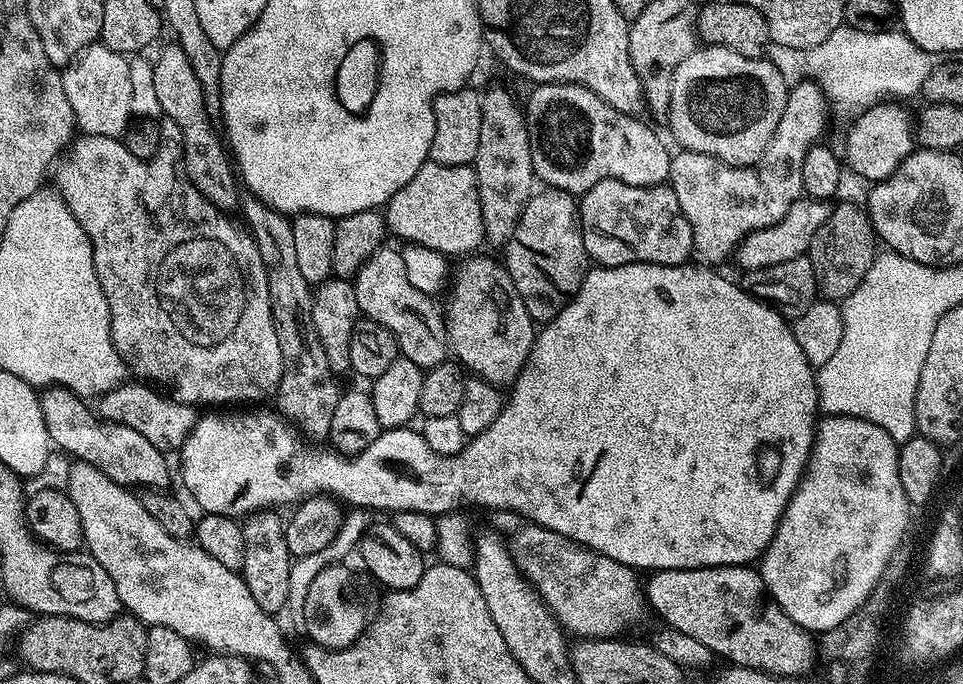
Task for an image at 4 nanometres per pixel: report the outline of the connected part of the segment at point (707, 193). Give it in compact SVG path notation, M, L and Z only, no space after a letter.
M804 80L800 84L793 84L788 89L788 97L786 98L786 110L782 110L782 122L778 122L778 130L774 130L774 138L770 138L770 142L766 146L766 150L762 154L762 158L756 161L755 164L747 166L733 166L730 164L723 164L718 158L714 158L710 154L702 154L701 152L689 152L687 150L680 150L673 155L670 162L670 174L667 178L667 183L674 190L674 198L678 198L678 206L682 206L682 214L686 214L686 222L690 222L690 230L692 231L692 247L695 255L701 256L701 261L712 262L708 260L724 260L733 255L736 247L743 242L748 235L754 230L762 230L766 226L774 226L774 222L778 222L786 214L786 210L790 210L790 206L794 206L796 200L804 196L804 187L802 186L802 164L806 162L806 154L810 149L815 147L820 136L824 132L824 127L828 124L828 106L830 107L830 100L826 95L825 89L821 87L816 80Z

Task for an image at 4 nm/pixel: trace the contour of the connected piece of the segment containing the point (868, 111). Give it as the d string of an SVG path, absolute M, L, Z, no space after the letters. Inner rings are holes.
M879 102L865 108L856 117L847 136L844 152L847 167L860 174L867 183L887 180L916 148L914 145L914 116L900 102ZM913 128L913 132L912 132Z

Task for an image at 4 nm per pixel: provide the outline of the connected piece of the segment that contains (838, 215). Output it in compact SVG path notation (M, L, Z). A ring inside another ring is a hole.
M840 202L833 207L830 218L818 226L818 234L807 250L808 261L814 266L816 287L825 300L843 302L862 282L866 270L878 255L878 237L872 228L872 219L859 203Z

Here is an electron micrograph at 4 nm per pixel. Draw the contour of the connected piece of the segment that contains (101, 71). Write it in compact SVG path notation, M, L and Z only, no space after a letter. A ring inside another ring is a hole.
M99 42L85 48L62 72L62 86L66 90L66 99L74 110L76 125L86 136L123 137L133 123L130 110L129 57L123 52L110 50Z

